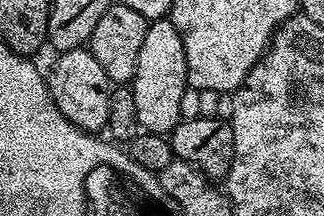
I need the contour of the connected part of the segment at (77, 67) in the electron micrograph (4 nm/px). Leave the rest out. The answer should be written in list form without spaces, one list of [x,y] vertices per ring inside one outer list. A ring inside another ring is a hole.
[[[76,47],[62,51],[56,56],[53,68],[47,71],[49,92],[63,117],[74,123],[79,129],[90,133],[101,133],[106,130],[111,105],[111,84],[103,65],[85,47]]]

